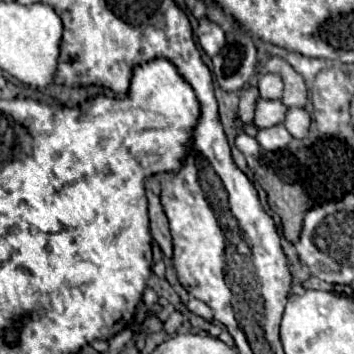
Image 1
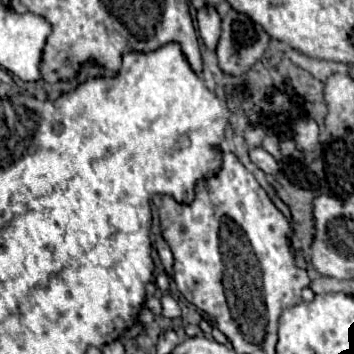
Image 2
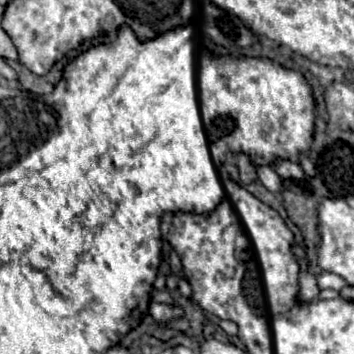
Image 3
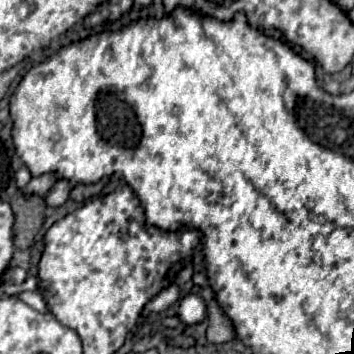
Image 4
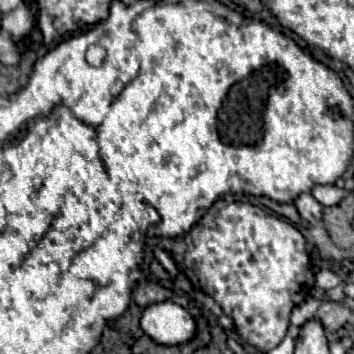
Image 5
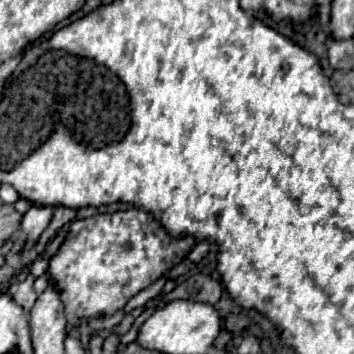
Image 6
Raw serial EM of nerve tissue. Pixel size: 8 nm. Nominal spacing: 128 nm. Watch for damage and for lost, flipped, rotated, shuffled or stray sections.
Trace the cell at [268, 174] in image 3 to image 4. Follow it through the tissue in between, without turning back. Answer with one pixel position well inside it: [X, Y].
[59, 193]

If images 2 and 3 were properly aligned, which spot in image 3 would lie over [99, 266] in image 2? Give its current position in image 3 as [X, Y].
[106, 265]

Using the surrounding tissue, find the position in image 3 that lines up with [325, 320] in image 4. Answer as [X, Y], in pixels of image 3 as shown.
[31, 320]

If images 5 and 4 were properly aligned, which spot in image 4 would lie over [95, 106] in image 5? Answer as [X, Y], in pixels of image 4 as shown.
[258, 106]

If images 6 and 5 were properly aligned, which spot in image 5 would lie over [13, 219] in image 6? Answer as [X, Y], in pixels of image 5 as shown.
[340, 219]

